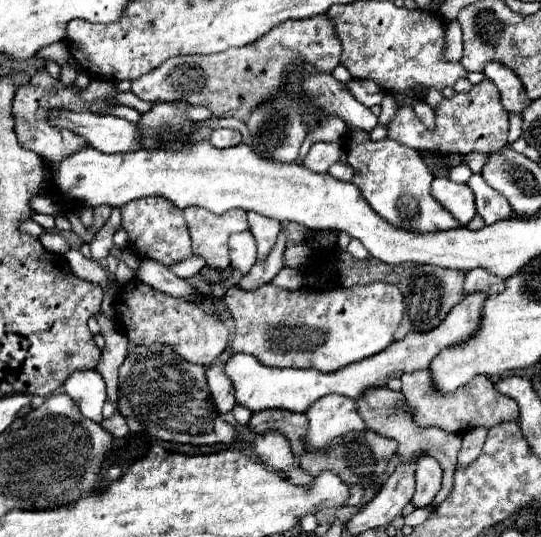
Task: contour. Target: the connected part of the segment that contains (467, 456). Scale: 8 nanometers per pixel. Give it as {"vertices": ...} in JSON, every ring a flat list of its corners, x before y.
{"vertices":[[474,428,474,430,468,430,464,436,462,436,462,450,460,450,460,456,458,456,458,464,460,466,468,466,470,462,474,462,480,452,482,452,482,446,484,446,484,440,486,440,486,428]]}

